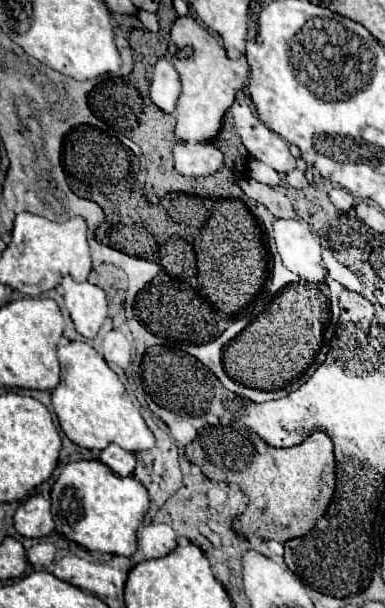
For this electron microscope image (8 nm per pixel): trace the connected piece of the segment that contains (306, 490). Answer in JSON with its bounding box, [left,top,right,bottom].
[185,426,335,542]

